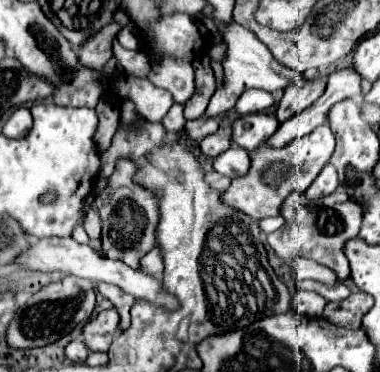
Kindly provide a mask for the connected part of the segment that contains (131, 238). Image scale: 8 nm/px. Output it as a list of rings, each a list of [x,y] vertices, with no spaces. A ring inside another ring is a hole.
[[[120,158],[116,162],[114,174],[108,178],[108,186],[102,190],[100,196],[94,198],[92,208],[102,220],[102,250],[104,256],[112,260],[122,260],[132,268],[140,268],[140,258],[152,250],[156,244],[156,226],[160,218],[158,210],[158,198],[156,192],[140,186],[134,182],[134,176],[138,172],[138,164]]]

